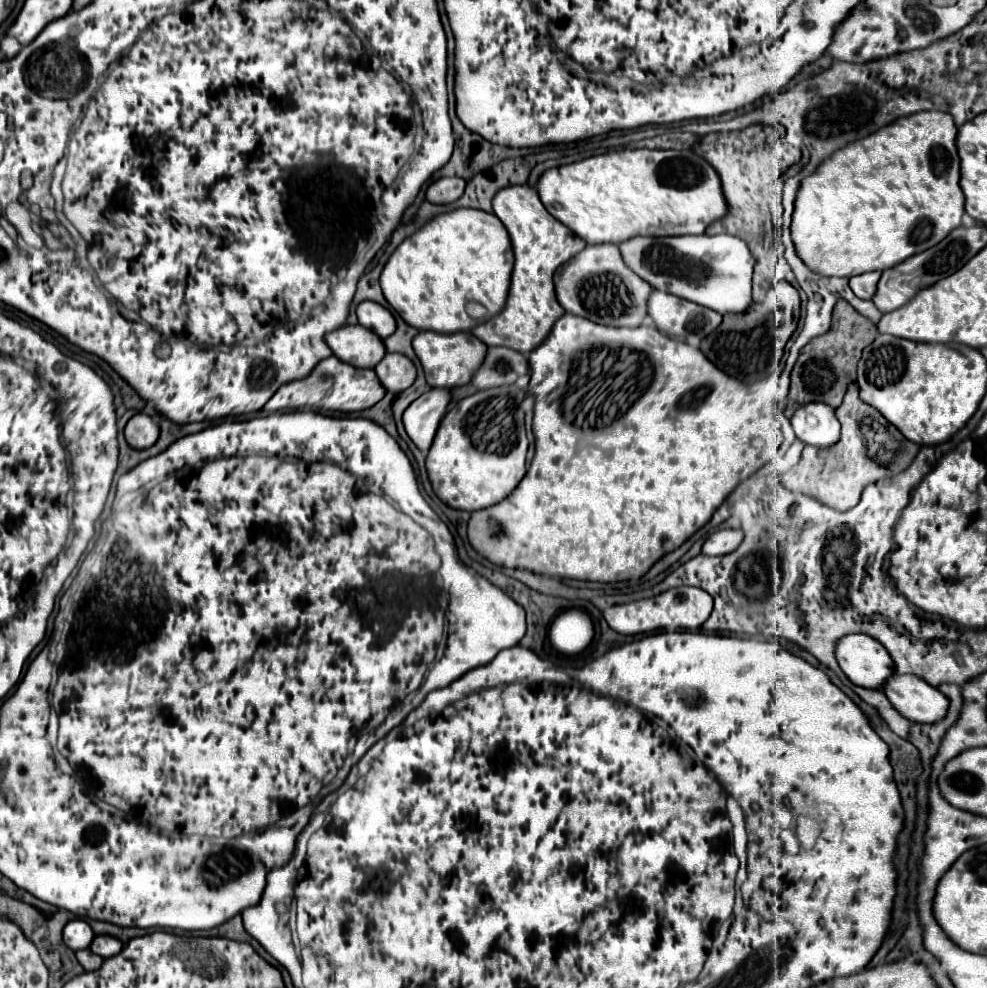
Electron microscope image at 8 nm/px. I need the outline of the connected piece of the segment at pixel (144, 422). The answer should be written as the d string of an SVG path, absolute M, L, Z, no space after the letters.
M136 413L124 429L126 441L134 447L134 449L148 449L152 447L158 437L160 437L160 427L152 421L150 415L146 413Z

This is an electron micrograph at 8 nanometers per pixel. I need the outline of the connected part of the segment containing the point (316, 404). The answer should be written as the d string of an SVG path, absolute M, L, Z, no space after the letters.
M332 355L328 359L322 359L310 371L308 377L282 385L274 393L274 397L264 405L264 411L274 413L274 411L286 411L286 409L314 407L314 409L332 409L332 411L352 413L352 411L362 411L362 409L376 405L384 395L386 395L386 389L382 387L382 383L378 381L378 377L372 369L352 367Z

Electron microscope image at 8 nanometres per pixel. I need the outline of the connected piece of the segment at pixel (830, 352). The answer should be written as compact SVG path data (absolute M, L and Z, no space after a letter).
M848 301L836 303L832 323L834 325L830 327L830 331L812 339L812 343L808 343L802 349L798 361L794 363L788 407L786 407L788 419L798 409L798 405L806 405L812 401L822 401L836 409L840 405L840 401L844 399L848 385L856 381L856 365L862 357L862 349L866 345L870 345L878 335L876 325L872 321L868 321L866 317L860 317L860 313L856 313L852 309L852 305L848 305Z

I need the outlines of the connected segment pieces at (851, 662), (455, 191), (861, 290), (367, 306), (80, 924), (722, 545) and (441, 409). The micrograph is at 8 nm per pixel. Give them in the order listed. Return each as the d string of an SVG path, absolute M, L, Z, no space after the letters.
M850 633L836 643L836 659L840 669L854 685L880 689L894 673L894 663L888 651L872 637Z
M442 177L438 181L434 181L428 191L426 191L426 199L430 203L454 203L462 193L464 193L464 179L462 177Z
M870 271L870 273L862 273L850 279L850 287L856 293L856 297L860 299L872 299L876 289L878 289L878 281L880 281L880 271Z
M362 301L356 307L356 315L358 315L358 323L362 327L374 331L382 339L390 337L396 329L396 321L394 321L392 313L374 301Z
M72 919L66 927L64 927L64 943L72 949L72 951L80 951L80 949L88 949L90 943L94 939L94 931L90 929L90 925L82 919Z
M720 529L720 531L712 533L704 541L702 553L704 555L726 555L726 553L732 553L742 543L742 539L744 539L742 531L736 531L736 529Z
M430 389L404 411L404 427L414 445L426 455L450 403L448 389Z

